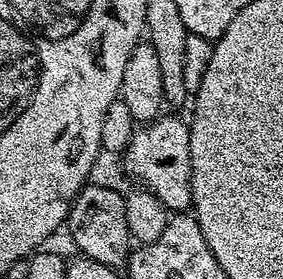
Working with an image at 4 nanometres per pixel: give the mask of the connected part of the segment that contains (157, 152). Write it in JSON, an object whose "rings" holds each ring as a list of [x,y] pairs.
{"rings":[[[159,116],[157,119],[143,124],[135,132],[130,146],[126,148],[124,160],[126,169],[135,177],[135,182],[141,183],[145,188],[150,189],[156,199],[160,199],[171,211],[186,211],[191,208],[190,203],[190,127],[185,120],[178,117]]]}

